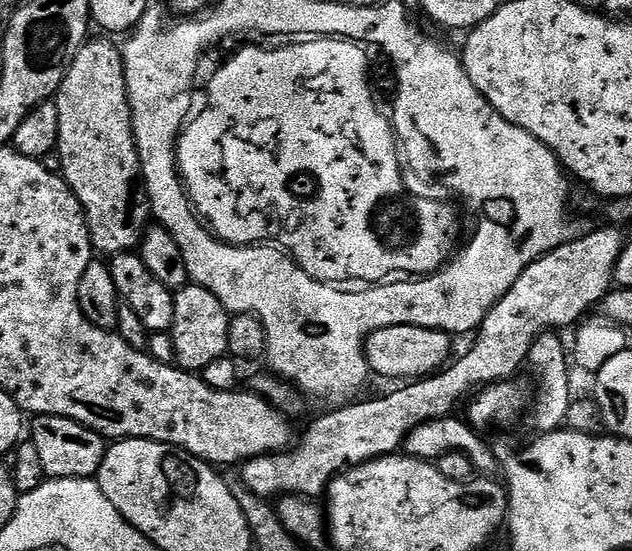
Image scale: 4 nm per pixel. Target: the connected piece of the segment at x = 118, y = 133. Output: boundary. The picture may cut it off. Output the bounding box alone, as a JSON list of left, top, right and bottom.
[56,38,144,257]

